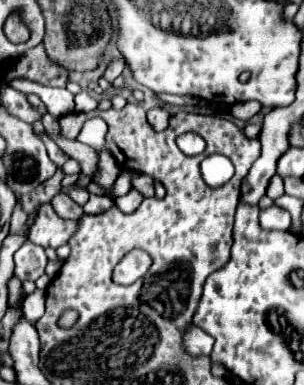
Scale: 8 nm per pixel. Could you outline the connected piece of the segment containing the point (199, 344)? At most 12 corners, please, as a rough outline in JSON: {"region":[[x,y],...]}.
{"region":[[192,325],[184,335],[190,355],[210,355],[214,339]]}

